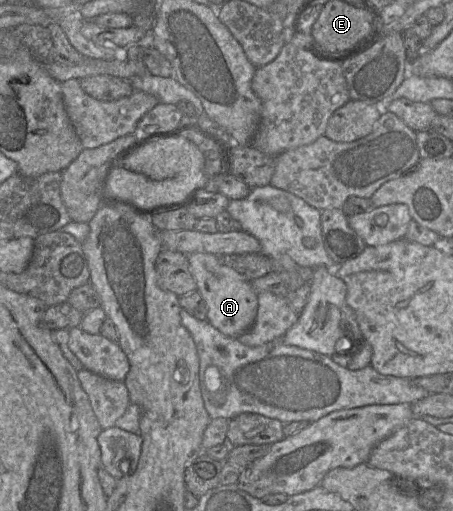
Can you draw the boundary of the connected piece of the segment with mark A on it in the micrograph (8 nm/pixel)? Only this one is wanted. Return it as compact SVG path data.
M211 253L185 254L197 290L207 304L207 321L224 335L237 338L254 324L258 312L258 293L251 282L233 268L226 266L220 257Z

